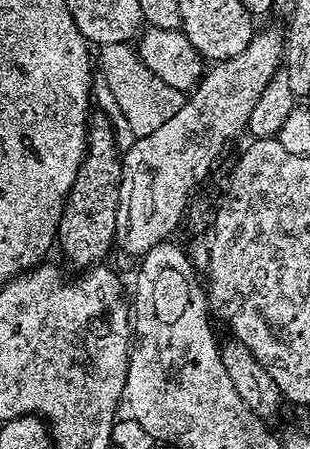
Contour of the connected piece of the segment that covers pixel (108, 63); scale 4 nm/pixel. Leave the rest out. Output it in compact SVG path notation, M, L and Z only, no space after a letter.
M106 43L99 47L96 66L133 137L145 137L172 118L184 105L185 93L166 85L142 62L129 44Z

